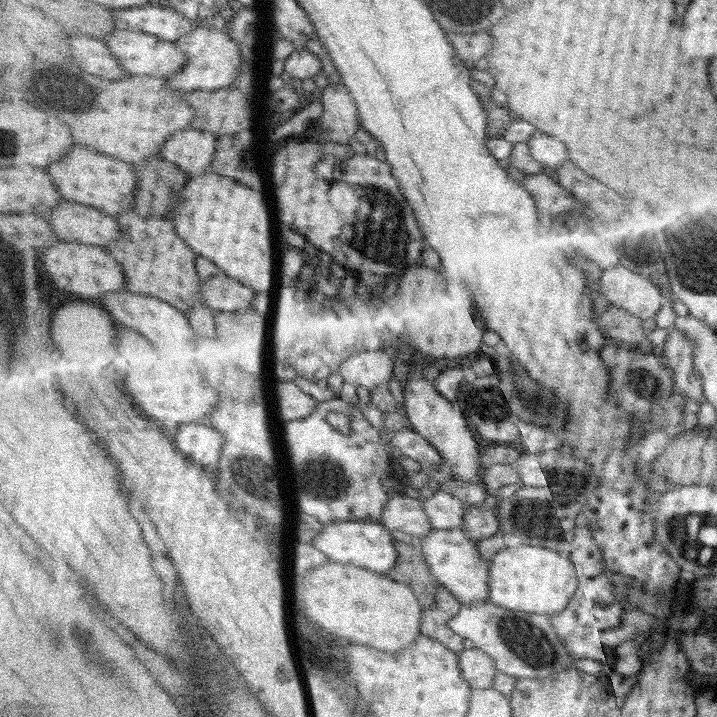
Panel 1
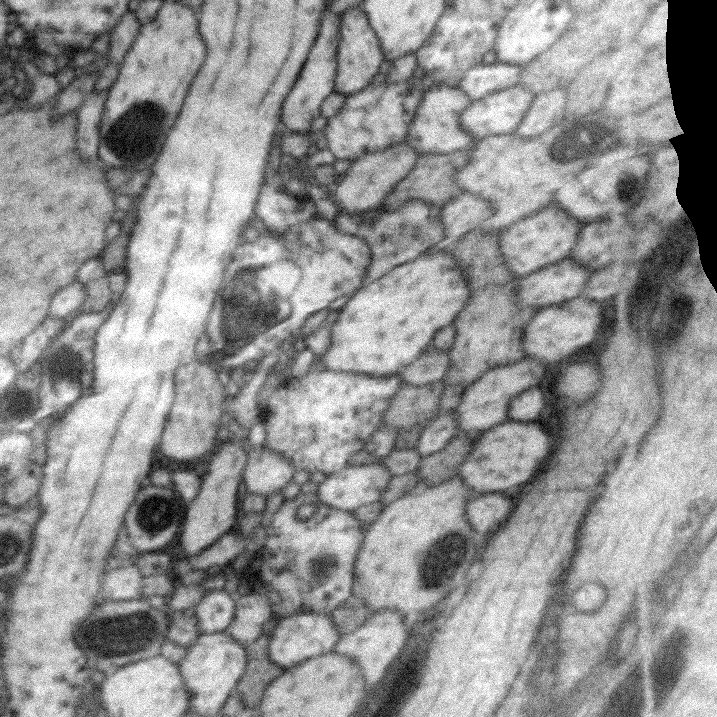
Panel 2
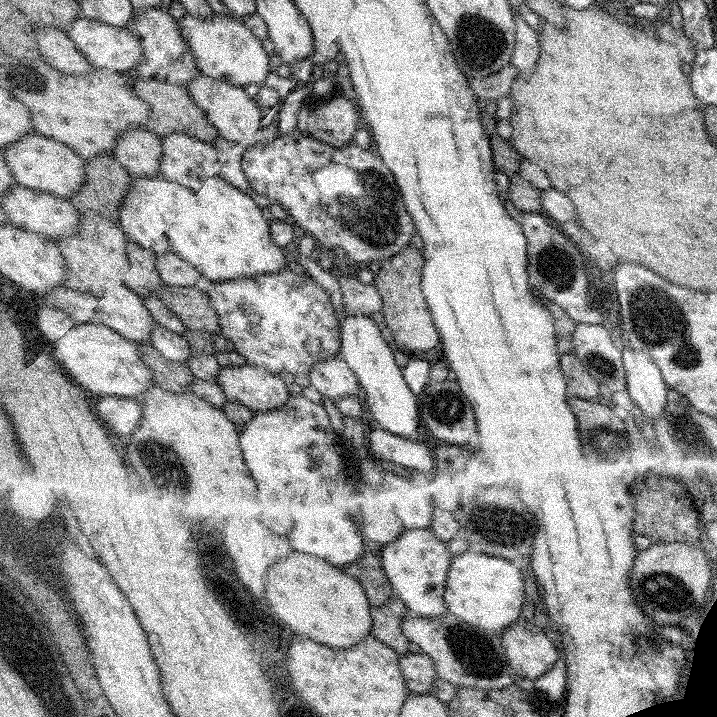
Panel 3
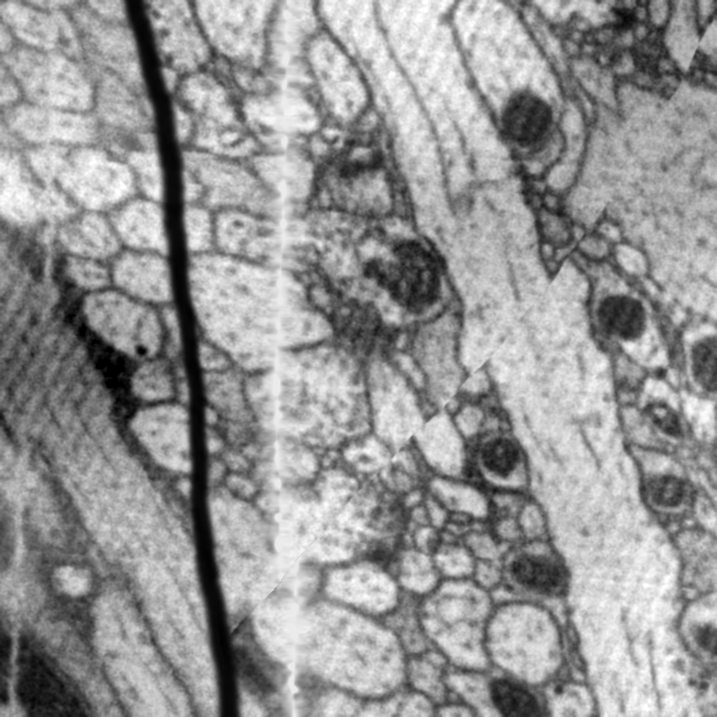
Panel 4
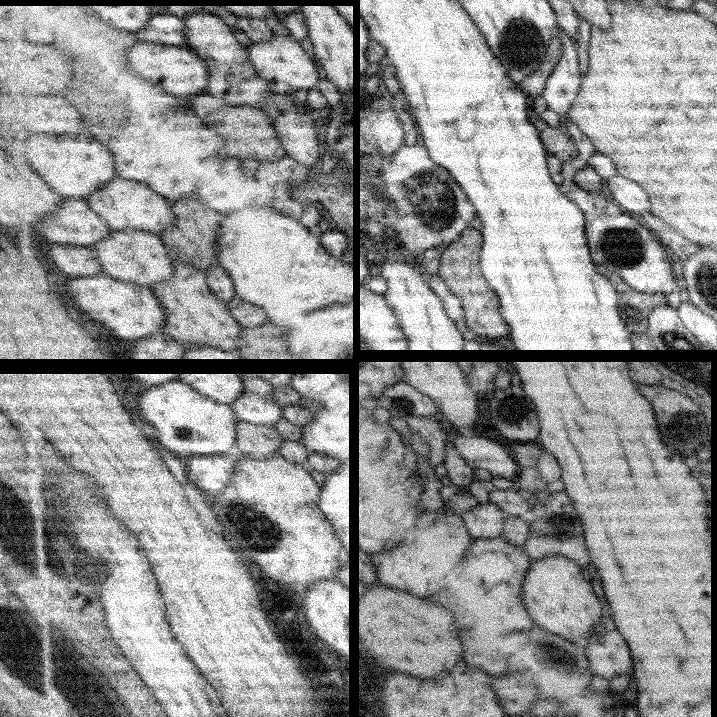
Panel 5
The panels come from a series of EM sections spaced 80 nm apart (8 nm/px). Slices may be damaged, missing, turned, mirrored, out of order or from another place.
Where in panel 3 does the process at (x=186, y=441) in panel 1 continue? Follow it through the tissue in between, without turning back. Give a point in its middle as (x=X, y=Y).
(x=123, y=414)

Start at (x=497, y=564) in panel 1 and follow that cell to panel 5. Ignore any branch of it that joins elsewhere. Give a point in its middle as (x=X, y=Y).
(x=561, y=600)

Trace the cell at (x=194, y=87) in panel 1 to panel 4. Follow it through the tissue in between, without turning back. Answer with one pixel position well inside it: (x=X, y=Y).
(x=216, y=111)

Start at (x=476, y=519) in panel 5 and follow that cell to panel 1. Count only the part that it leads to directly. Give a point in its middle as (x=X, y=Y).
(x=445, y=511)

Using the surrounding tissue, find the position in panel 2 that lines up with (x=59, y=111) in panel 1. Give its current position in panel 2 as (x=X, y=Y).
(x=594, y=153)

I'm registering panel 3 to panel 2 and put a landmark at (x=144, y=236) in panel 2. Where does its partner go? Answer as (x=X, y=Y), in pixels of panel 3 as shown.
(x=469, y=136)

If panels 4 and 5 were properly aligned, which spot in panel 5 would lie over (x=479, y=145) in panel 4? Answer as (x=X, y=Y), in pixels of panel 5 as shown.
(x=475, y=66)

